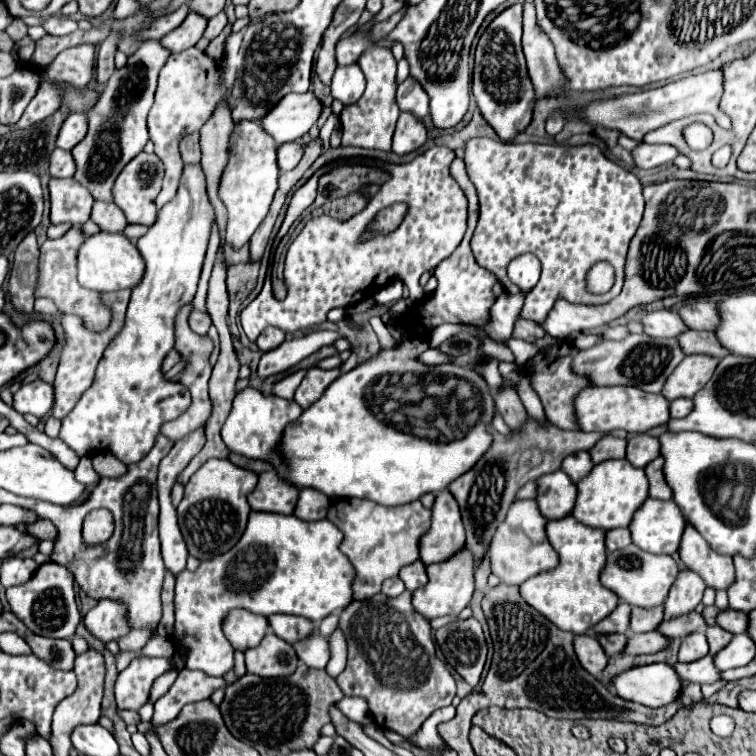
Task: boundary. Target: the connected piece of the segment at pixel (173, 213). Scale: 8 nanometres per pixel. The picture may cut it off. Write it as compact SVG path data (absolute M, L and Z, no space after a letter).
M184 164L176 196L168 204L162 206L154 226L148 228L148 232L136 242L146 262L146 270L144 270L142 282L136 284L136 288L132 290L132 298L130 298L128 312L126 312L126 324L122 332L106 348L90 390L86 390L86 394L80 398L76 408L62 419L60 438L72 450L76 450L78 456L86 456L96 450L110 450L124 464L138 462L154 446L160 426L166 420L178 418L190 406L190 390L178 382L166 382L160 372L160 364L164 356L168 354L168 350L174 346L176 312L184 304L192 302L196 294L204 254L206 254L210 232L212 232L212 222L214 222L214 208L206 192L204 170L200 164Z

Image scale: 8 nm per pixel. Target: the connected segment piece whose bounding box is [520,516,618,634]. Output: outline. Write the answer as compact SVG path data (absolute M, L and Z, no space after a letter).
M566 516L564 520L548 522L546 536L558 552L560 564L520 584L520 596L558 628L572 634L586 634L618 606L618 596L600 584L600 572L606 564L604 532L580 524L574 516Z

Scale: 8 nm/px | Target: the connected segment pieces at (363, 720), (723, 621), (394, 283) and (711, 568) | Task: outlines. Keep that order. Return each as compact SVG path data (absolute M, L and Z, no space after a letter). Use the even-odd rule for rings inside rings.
M360 696L356 698L342 698L336 704L344 716L348 716L350 720L358 722L358 724L370 724L372 722L372 714L368 712L368 702Z
M726 608L716 616L716 624L720 628L732 632L732 634L742 634L746 630L746 626L748 626L748 614L732 610L732 608Z
M392 280L382 287L374 296L380 305L392 305L402 298L403 283L399 280Z
M686 524L678 554L686 568L700 574L710 588L726 590L732 584L734 580L732 558L712 552L708 542L700 536L700 532L696 532L696 528L692 528L692 524Z

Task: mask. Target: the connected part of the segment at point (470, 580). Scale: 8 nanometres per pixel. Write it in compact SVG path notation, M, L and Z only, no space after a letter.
M462 548L460 552L456 552L456 556L450 556L448 560L444 560L440 564L426 566L426 572L428 572L430 580L428 580L426 586L422 586L414 592L414 598L412 598L414 608L430 620L438 618L438 616L458 614L472 600L472 594L474 594L474 566L476 566L476 560L468 552L468 548Z

